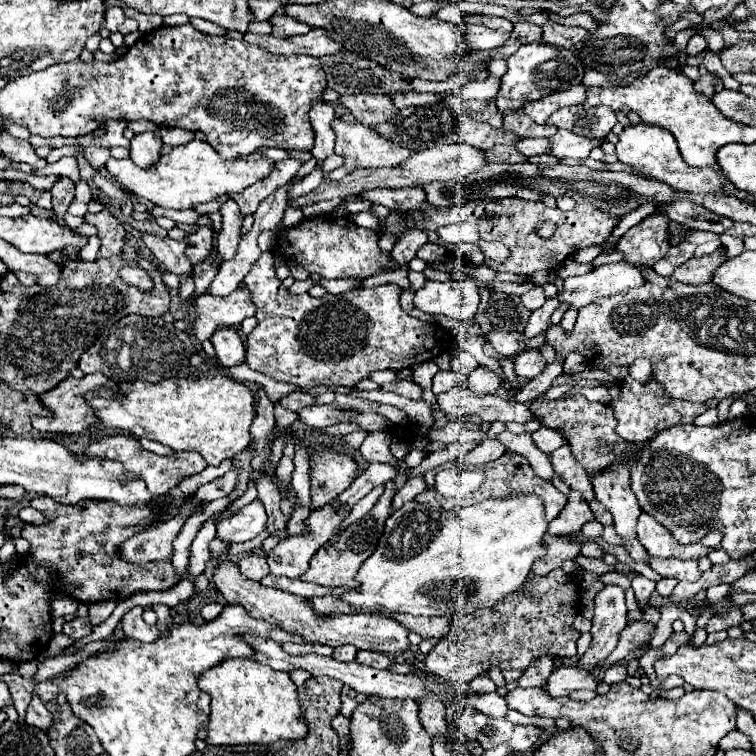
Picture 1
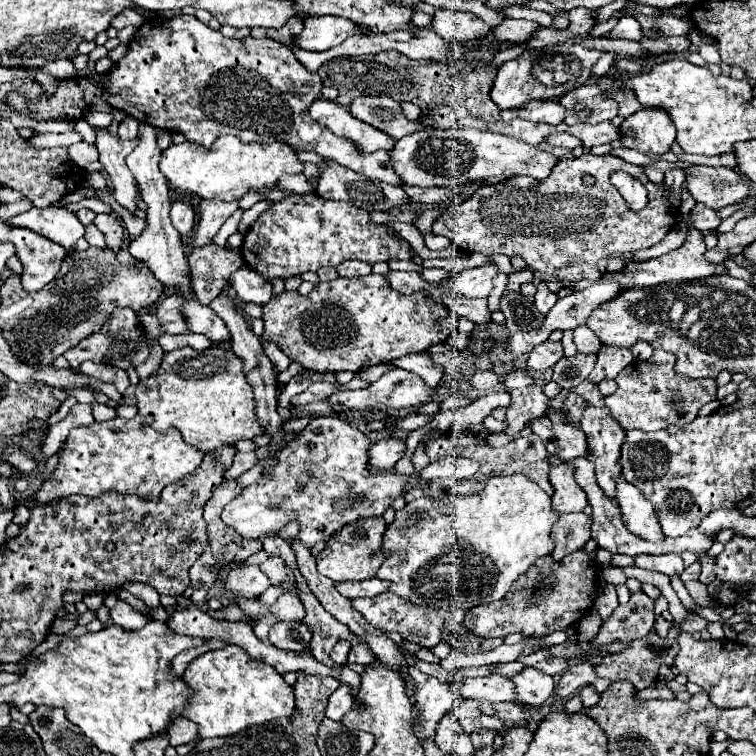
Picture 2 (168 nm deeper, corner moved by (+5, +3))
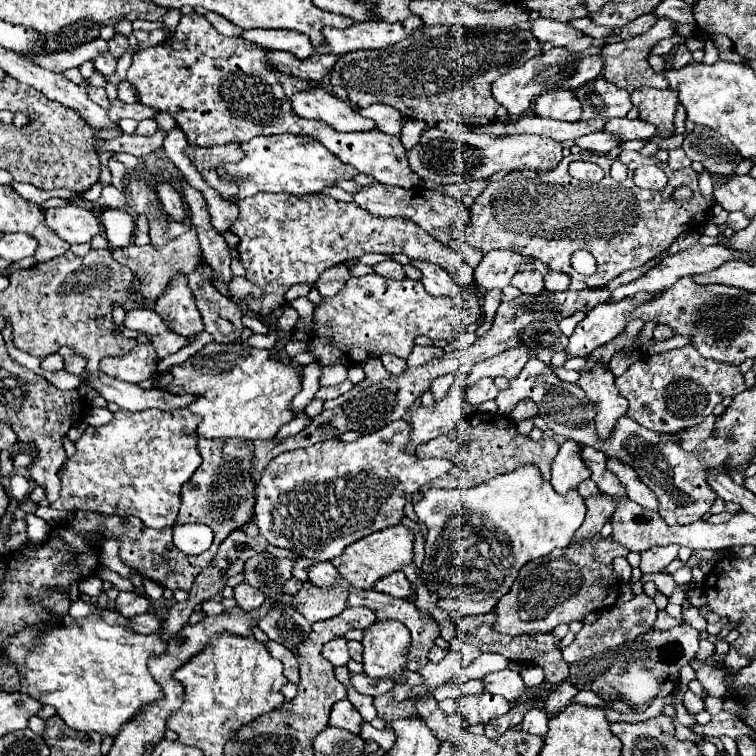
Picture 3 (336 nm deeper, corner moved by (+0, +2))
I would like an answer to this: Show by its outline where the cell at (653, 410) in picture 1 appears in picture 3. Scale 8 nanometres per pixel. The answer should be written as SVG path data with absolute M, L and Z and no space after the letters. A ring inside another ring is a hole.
M683 346L657 356L643 356L617 378L619 392L629 400L627 416L653 432L681 432L703 422L727 396L745 390L739 366L723 366L703 358L693 346Z

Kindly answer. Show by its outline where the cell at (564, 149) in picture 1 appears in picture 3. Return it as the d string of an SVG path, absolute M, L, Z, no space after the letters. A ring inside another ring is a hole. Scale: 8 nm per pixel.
M615 118L615 120L605 122L603 132L609 132L623 142L625 140L649 140L655 134L655 126L651 126L649 122L641 122L639 118L637 120Z

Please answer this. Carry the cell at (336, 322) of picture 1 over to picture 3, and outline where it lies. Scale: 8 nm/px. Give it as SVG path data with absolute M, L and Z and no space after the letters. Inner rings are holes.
M367 274L361 278L351 276L345 288L341 288L335 296L323 298L315 306L313 320L307 330L307 336L311 336L307 352L311 352L315 362L323 366L361 366L381 354L405 360L415 348L417 336L453 342L479 318L479 296L471 298L471 294L465 294L463 298L435 298L423 288L421 282L411 278L387 280L379 274Z

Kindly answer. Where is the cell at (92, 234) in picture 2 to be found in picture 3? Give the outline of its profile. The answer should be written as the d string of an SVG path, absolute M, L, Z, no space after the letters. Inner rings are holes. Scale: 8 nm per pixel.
M191 226L179 238L171 240L165 248L153 248L149 244L147 246L129 244L125 248L115 248L111 254L119 264L125 264L127 268L131 268L135 272L135 276L139 278L139 294L143 294L149 300L157 300L163 294L163 290L167 288L167 282L175 276L175 272L189 274L203 262L203 250L201 250L195 226Z

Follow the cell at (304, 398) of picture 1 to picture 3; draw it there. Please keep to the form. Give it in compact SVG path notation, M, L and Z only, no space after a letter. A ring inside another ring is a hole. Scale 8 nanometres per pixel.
M345 380L345 382L339 384L339 386L327 386L327 388L321 388L321 390L315 394L315 398L317 398L317 400L331 400L331 398L337 398L337 396L349 392L349 390L353 390L353 384L351 384L349 380Z

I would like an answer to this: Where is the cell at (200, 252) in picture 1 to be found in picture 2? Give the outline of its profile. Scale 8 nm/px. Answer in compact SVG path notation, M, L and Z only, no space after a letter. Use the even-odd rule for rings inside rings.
M174 201L172 209L170 209L170 219L174 223L174 227L180 231L182 237L188 237L194 229L194 211L190 205L182 203L182 201Z

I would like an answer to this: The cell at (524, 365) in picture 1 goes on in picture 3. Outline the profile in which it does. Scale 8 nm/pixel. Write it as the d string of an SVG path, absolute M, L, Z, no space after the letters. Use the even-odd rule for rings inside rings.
M649 292L635 294L633 298L623 298L619 302L595 306L591 312L587 312L587 316L577 324L575 332L569 336L569 346L565 348L565 354L571 358L587 356L595 348L617 338L625 328L623 314L635 310L635 306L639 306L639 302L645 302L647 298L651 298Z

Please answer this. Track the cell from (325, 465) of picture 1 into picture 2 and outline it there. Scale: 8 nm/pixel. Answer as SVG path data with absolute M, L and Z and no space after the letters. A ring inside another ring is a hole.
M336 415L318 417L306 425L306 429L298 435L298 439L294 439L290 445L286 445L282 451L276 453L276 461L278 461L276 467L262 473L260 481L254 487L252 485L246 487L240 497L236 497L232 503L226 505L226 509L222 511L222 521L232 529L236 529L242 537L270 537L270 535L278 535L280 527L286 525L290 517L294 517L294 521L298 521L300 525L298 541L302 541L302 545L308 545L308 549L312 549L318 541L328 541L348 523L366 517L382 517L384 511L390 507L390 503L402 495L402 489L414 485L418 479L426 479L426 481L432 481L436 477L468 479L478 471L478 463L472 459L446 457L430 463L420 473L412 473L412 475L398 475L394 473L394 469L386 469L382 473L370 473L368 451L370 451L370 439L362 431L358 431L358 427L340 421Z

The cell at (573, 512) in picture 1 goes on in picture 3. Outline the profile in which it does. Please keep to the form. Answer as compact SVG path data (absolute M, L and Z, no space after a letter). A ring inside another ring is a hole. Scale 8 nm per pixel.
M565 440L553 460L553 474L551 486L559 494L567 494L569 490L577 488L583 480L589 478L589 470L579 458L579 446L575 440Z

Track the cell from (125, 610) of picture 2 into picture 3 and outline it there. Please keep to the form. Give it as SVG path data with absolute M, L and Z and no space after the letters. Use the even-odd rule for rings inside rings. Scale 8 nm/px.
M119 592L115 600L115 612L119 612L123 618L133 618L147 610L149 610L149 600L133 592Z

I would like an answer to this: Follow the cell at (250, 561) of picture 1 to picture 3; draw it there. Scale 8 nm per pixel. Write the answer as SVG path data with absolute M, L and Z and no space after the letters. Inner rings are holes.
M241 582L241 584L237 584L235 588L235 600L237 600L237 604L243 608L243 610L255 610L255 608L259 608L263 602L265 602L265 594L259 590L259 588L253 588L251 584L247 584L247 582Z

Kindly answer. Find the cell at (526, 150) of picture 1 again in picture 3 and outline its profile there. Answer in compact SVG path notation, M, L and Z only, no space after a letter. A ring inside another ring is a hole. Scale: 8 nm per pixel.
M595 132L595 134L577 138L575 146L585 150L595 150L595 152L609 152L611 148L619 146L619 138L611 138L611 134L605 134L605 132Z

